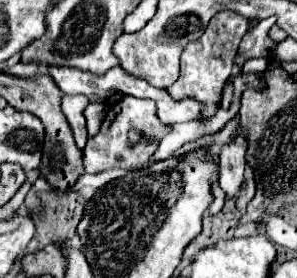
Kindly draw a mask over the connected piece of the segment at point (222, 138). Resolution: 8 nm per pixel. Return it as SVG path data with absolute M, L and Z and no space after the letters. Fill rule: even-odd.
M239 115L229 121L220 132L199 138L196 142L184 144L180 150L176 150L176 152L174 152L174 156L180 156L180 154L184 154L184 152L188 152L188 150L208 148L208 150L210 150L210 154L212 154L212 158L214 158L217 162L223 145L233 140L234 132L239 126L238 120Z

